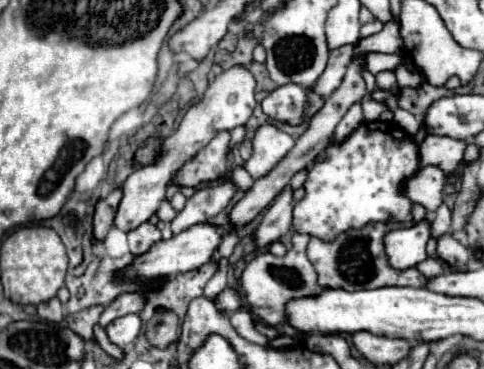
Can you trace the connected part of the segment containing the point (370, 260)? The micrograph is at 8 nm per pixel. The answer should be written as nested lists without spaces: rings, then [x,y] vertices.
[[[417,205],[413,207],[413,221],[407,223],[369,223],[363,229],[349,229],[343,235],[339,235],[335,241],[325,243],[317,237],[311,237],[307,247],[307,257],[315,265],[319,273],[319,285],[321,289],[345,289],[345,291],[359,291],[369,287],[387,287],[387,285],[407,285],[407,287],[425,287],[427,279],[415,269],[409,267],[407,271],[393,269],[385,255],[383,239],[389,231],[399,227],[413,227],[413,223],[421,223],[421,219],[427,219],[429,213],[425,207]]]

